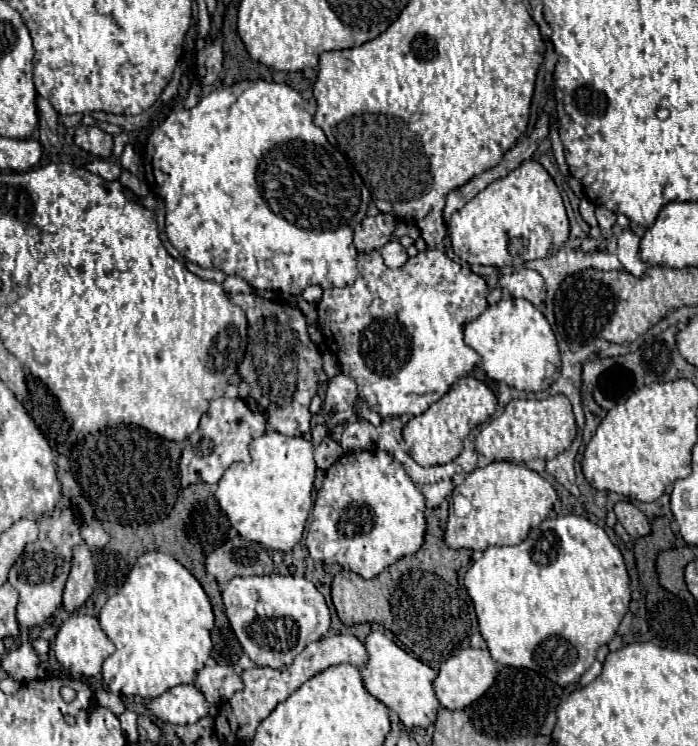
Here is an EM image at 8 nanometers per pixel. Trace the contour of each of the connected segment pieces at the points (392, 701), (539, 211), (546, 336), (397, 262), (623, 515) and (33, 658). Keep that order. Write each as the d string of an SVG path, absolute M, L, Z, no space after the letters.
M370 632L364 640L364 646L368 652L368 662L360 668L364 688L382 704L386 704L392 712L396 712L406 728L426 728L434 724L436 712L440 708L440 702L432 688L436 672L430 666L406 654L382 632Z
M526 160L518 168L514 168L508 176L494 180L480 194L476 194L464 208L454 212L448 224L452 250L460 260L468 264L482 264L482 266L496 266L496 268L522 266L524 262L556 254L568 240L568 232L570 232L570 224L566 218L562 196L552 176L536 160Z
M508 298L488 306L476 320L464 328L464 342L480 355L487 376L524 392L540 392L556 382L560 370L560 352L554 332L540 310L528 300Z
M398 240L386 242L386 246L380 248L380 254L382 254L382 258L384 258L384 262L386 262L388 268L400 268L408 260L406 248Z
M618 502L614 506L614 512L616 512L616 518L618 522L626 528L626 532L632 536L632 538L638 538L638 536L646 536L650 532L650 522L648 518L630 502Z
M32 638L20 644L18 650L12 650L4 656L2 668L18 682L30 682L38 676L38 654L34 650Z

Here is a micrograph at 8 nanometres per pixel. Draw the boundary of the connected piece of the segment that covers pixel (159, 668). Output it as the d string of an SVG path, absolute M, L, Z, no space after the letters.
M144 552L136 560L126 582L102 606L98 620L104 634L116 646L116 652L104 660L102 676L108 688L122 696L156 698L168 688L192 684L212 650L210 630L214 626L214 614L206 592L202 590L200 582L178 560L162 552Z

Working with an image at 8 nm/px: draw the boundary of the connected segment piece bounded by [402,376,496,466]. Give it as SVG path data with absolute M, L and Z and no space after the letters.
M472 376L456 380L452 388L438 402L434 402L424 414L412 418L404 426L402 436L406 440L408 454L420 466L436 466L452 462L460 454L462 442L470 434L470 430L486 422L494 414L494 410L496 410L496 396L484 382Z

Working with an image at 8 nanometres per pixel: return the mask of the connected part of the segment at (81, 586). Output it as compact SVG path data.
M78 544L72 548L72 570L66 580L64 588L64 608L68 612L80 608L88 596L92 594L92 586L96 582L94 564L92 564L92 552L88 544Z

